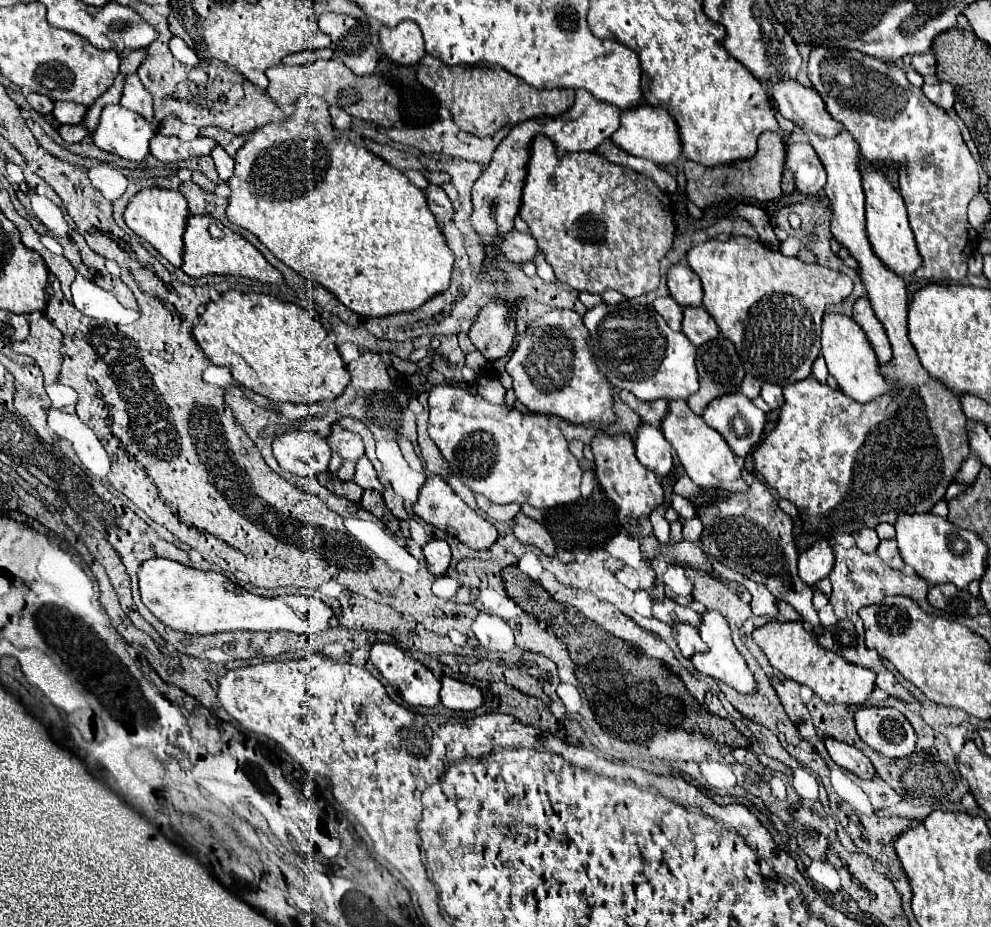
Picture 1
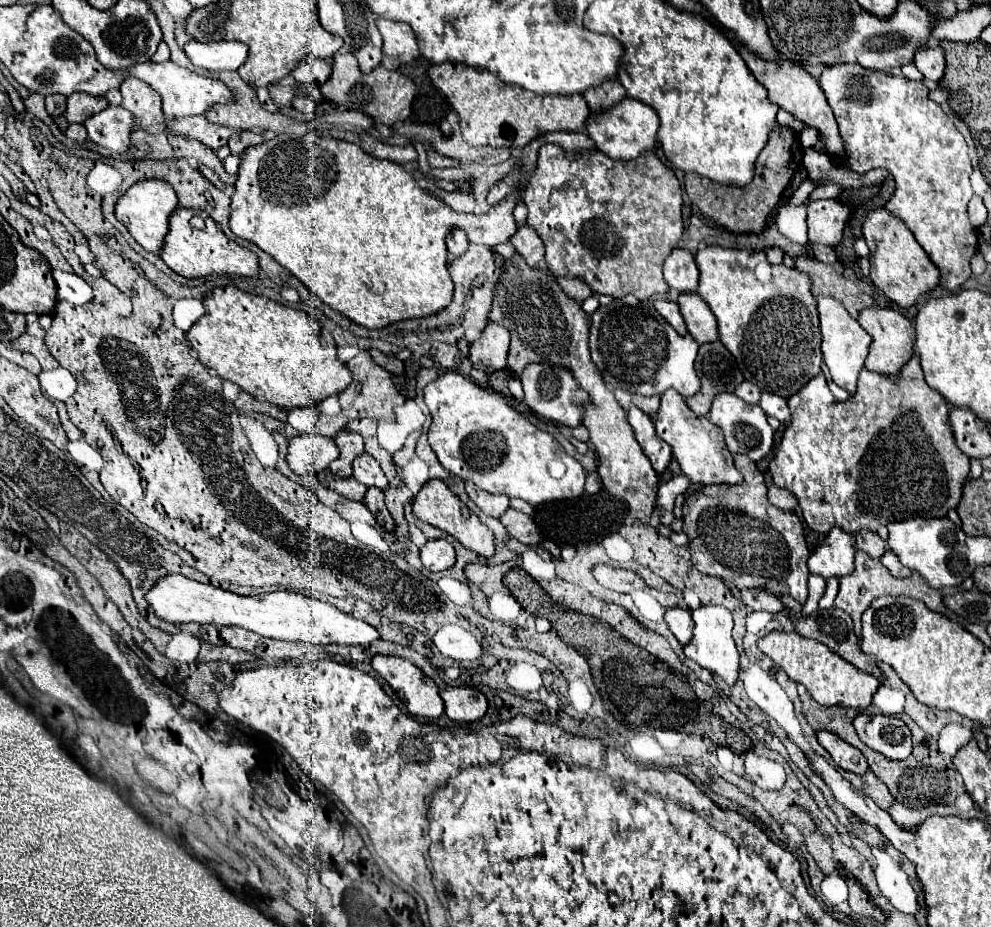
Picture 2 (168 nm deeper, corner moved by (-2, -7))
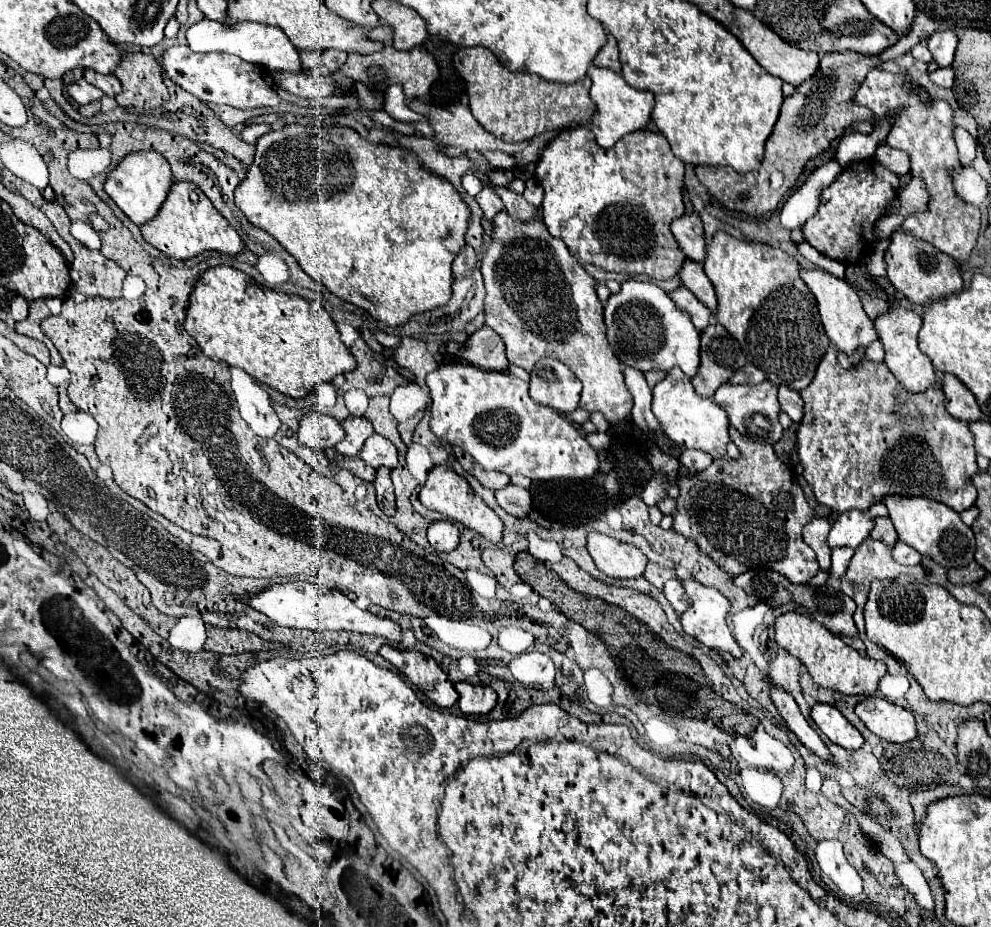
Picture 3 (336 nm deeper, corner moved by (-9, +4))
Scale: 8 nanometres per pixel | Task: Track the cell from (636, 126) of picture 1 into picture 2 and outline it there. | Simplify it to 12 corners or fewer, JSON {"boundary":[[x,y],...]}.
{"boundary":[[630,97],[592,113],[588,135],[614,161],[658,143],[660,119]]}

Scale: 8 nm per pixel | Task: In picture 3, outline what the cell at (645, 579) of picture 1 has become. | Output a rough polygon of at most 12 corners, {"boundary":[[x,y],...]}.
{"boundary":[[601,532],[587,536],[595,566],[611,578],[643,576],[639,548]]}

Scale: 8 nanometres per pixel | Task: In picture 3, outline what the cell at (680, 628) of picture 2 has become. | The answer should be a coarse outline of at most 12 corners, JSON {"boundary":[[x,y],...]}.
{"boundary":[[677,578],[665,582],[663,594],[677,614],[689,608],[683,584]]}

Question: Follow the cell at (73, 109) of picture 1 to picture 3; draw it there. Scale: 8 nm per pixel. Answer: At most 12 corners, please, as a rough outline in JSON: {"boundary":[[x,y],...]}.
{"boundary":[[85,70],[85,80],[103,90],[107,96],[121,92],[115,74]]}

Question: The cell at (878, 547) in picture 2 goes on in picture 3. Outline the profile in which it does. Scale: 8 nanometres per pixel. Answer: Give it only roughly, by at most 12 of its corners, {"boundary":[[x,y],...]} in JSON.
{"boundary":[[875,518],[871,536],[895,546],[897,532],[891,518]]}

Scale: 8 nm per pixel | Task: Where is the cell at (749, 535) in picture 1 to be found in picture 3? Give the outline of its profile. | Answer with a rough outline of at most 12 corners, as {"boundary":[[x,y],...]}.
{"boundary":[[771,444],[679,474],[673,530],[725,572],[793,584],[819,564]]}

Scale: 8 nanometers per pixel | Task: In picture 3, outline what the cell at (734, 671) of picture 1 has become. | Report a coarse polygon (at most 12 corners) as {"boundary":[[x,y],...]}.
{"boundary":[[683,580],[691,598],[681,614],[701,644],[741,656],[725,616],[729,600],[697,580]]}

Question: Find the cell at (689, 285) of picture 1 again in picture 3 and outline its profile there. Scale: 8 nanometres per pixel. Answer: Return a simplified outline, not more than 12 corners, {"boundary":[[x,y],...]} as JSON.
{"boundary":[[697,212],[671,222],[687,258],[703,262],[705,236]]}

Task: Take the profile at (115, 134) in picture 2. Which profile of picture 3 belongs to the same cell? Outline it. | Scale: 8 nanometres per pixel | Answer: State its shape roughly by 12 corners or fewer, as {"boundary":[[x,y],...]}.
{"boundary":[[85,78],[67,84],[69,96],[77,104],[103,98],[101,90]]}

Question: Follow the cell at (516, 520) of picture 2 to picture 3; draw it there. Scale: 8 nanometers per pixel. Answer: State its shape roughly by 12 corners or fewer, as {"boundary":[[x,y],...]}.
{"boundary":[[507,484],[495,490],[497,504],[517,518],[531,510],[529,490]]}

